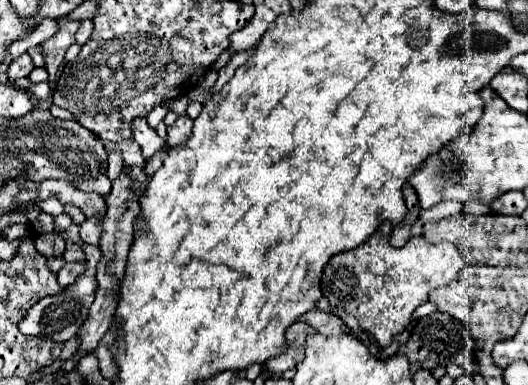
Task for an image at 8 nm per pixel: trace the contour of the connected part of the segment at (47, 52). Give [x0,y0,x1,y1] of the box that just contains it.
[40,16,80,76]

